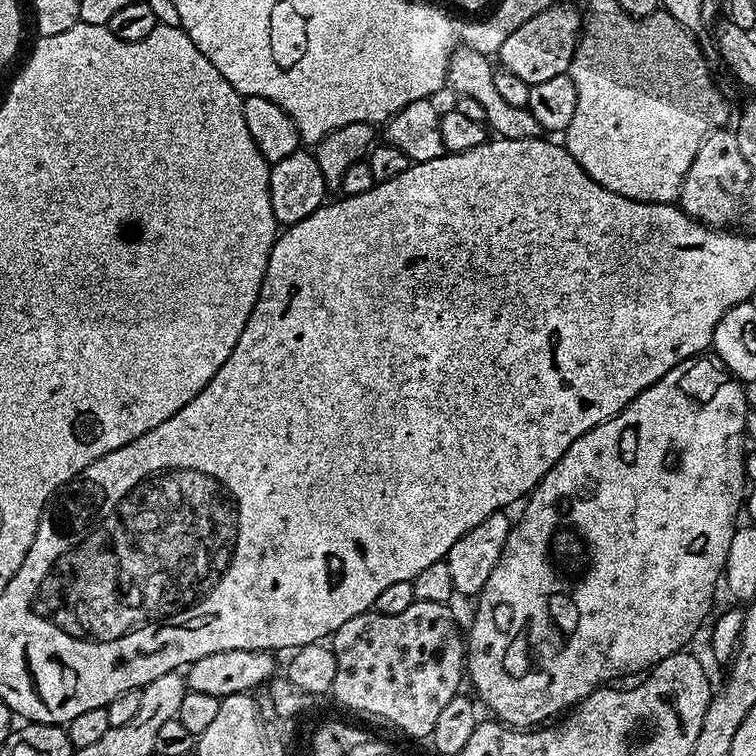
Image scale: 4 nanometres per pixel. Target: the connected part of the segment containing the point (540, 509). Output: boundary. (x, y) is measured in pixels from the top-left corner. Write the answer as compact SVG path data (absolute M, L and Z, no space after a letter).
M701 354L690 360L677 360L674 370L670 370L666 374L662 374L662 378L658 382L654 382L654 386L650 386L646 390L642 390L642 394L638 394L638 398L634 398L629 402L617 416L610 416L608 420L601 424L595 424L586 434L582 434L575 442L566 450L566 454L562 454L562 458L551 470L540 479L540 483L532 489L527 497L526 503L523 505L524 513L513 523L512 528L508 531L506 538L506 546L502 550L499 562L494 566L494 570L490 570L490 578L486 578L486 586L480 591L476 604L476 617L472 620L472 629L466 632L466 676L476 687L475 695L478 697L479 703L489 708L491 715L499 720L502 724L521 730L531 730L537 726L544 726L553 718L559 717L561 714L567 713L569 709L580 703L592 692L598 688L611 685L619 676L628 676L631 672L647 673L656 667L666 658L670 658L676 652L687 649L688 643L692 640L692 635L699 630L709 619L708 611L712 608L712 595L716 592L716 584L721 583L724 567L726 566L726 554L730 554L730 538L734 538L738 527L738 521L742 516L742 505L746 500L746 477L744 474L744 457L746 455L746 447L744 448L744 431L748 428L748 416L750 409L748 405L748 393L745 385L736 379L728 369L716 358L708 354Z

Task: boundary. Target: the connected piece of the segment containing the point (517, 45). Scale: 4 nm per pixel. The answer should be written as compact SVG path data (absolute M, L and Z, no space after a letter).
M554 2L546 10L534 14L530 22L522 22L522 26L518 26L518 30L514 30L514 34L510 34L506 42L502 42L498 53L499 67L522 78L522 82L530 86L563 76L568 71L568 65L572 63L572 55L581 31L581 9L579 12L568 4Z

